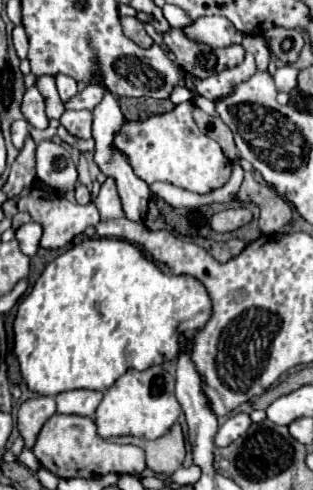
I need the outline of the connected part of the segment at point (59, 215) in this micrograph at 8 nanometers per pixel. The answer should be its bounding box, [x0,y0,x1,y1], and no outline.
[17,188,99,250]

